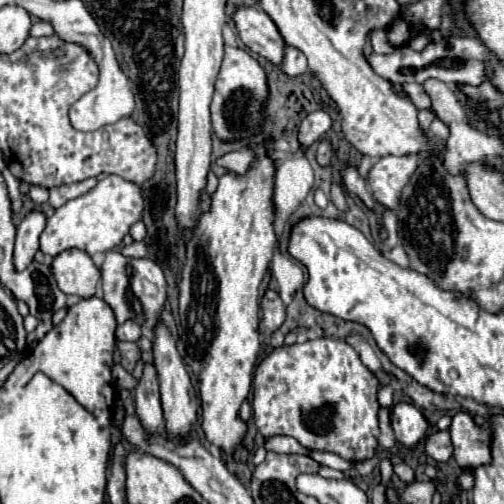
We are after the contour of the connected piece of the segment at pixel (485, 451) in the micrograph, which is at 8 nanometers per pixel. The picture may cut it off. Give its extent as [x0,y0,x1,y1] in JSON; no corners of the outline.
[449,412,493,472]

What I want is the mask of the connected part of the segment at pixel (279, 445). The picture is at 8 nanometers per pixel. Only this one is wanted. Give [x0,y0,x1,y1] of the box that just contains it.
[265,436,309,454]

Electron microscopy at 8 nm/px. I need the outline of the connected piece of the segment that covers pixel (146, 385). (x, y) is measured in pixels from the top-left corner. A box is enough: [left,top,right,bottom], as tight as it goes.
[135,364,165,436]

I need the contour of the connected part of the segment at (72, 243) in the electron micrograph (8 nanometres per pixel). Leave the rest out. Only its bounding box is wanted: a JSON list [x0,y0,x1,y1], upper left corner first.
[41,176,143,258]

